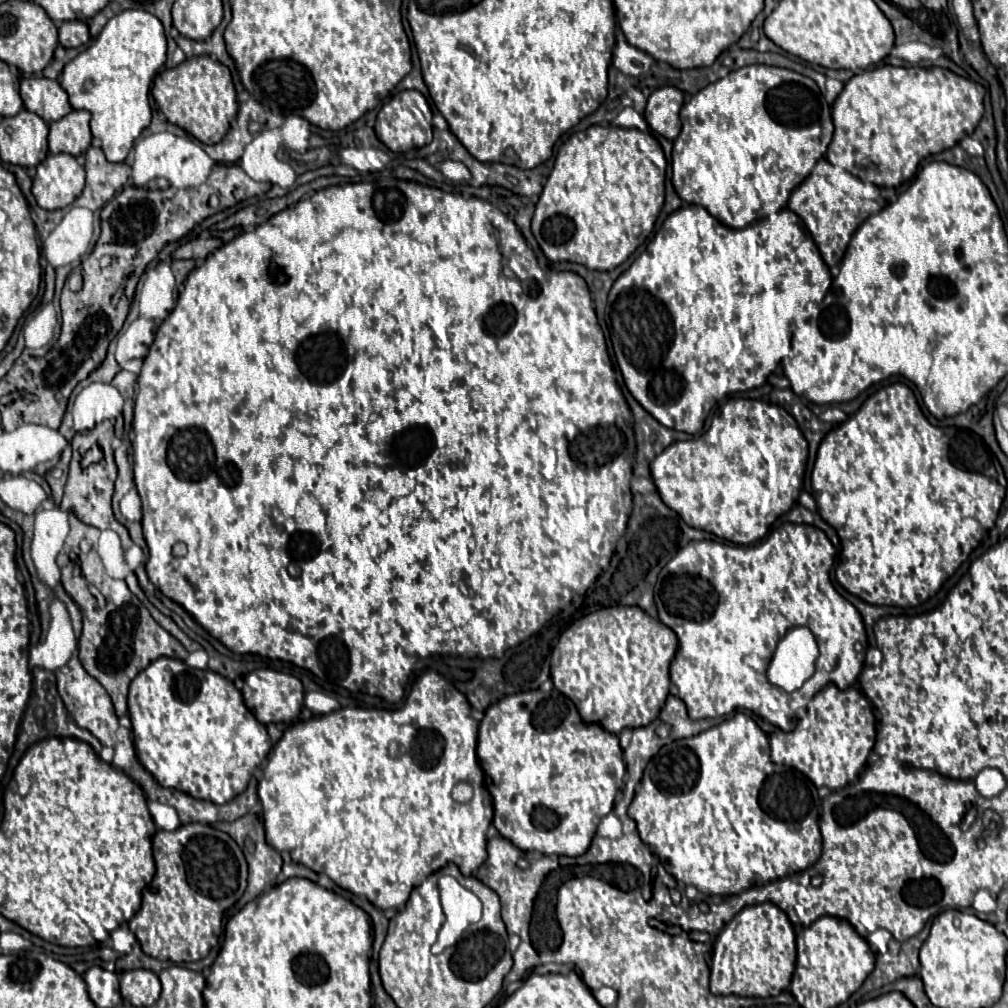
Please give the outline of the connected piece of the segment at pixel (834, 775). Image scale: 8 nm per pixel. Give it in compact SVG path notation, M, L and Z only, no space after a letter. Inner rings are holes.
M828 684L814 696L814 700L808 706L808 716L792 732L774 730L770 734L770 760L774 760L776 764L798 768L804 776L810 776L810 780L818 788L826 786L830 790L838 790L861 775L866 760L874 748L874 742L876 742L876 718L866 696L854 688L838 690L834 688L834 684Z

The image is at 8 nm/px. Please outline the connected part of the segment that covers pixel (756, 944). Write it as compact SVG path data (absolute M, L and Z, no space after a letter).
M770 902L742 908L722 932L724 954L720 958L720 934L716 936L712 950L710 990L712 994L736 994L736 996L778 996L790 986L796 964L796 940L794 928L788 916Z

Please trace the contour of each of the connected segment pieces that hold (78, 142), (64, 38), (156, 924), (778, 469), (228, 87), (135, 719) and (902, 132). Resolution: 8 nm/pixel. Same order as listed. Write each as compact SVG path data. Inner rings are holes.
M72 110L62 120L52 122L48 134L50 154L60 154L60 152L66 152L70 156L84 154L92 140L88 122L90 114L84 110Z
M62 22L58 28L58 38L64 48L78 48L90 40L88 26L84 22Z
M184 824L174 832L158 830L152 838L156 874L142 908L128 922L142 950L158 960L194 962L218 944L222 920L246 890L248 866L240 846L208 824ZM172 854L172 864L170 864Z
M730 398L720 406L712 426L696 440L674 442L650 464L654 484L666 506L680 514L692 526L716 534L734 544L752 544L762 540L770 526L786 514L798 500L808 458L808 442L796 420L780 406L762 400Z
M210 56L188 58L180 66L160 72L154 80L152 96L168 122L184 128L202 144L220 142L228 132L230 122L238 114L236 90L230 70L224 64L214 62Z
M158 658L144 668L128 690L128 716L132 720L132 736L138 762L164 788L176 788L196 800L210 800L212 804L226 804L242 794L252 772L266 760L272 742L266 726L244 706L242 692L212 670L196 670L176 658Z
M878 66L850 78L832 106L834 136L826 152L826 160L836 164L850 174L858 176L862 182L872 182L876 186L896 188L916 174L920 162L932 154L956 146L970 130L966 124L978 126L984 114L984 88L970 82L944 68L922 68L922 66Z

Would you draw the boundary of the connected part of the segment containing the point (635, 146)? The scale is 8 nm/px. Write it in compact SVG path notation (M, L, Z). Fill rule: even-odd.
M590 126L560 146L554 170L536 204L532 234L550 262L576 262L604 272L614 270L652 232L664 204L664 178L666 158L652 134L618 126Z

